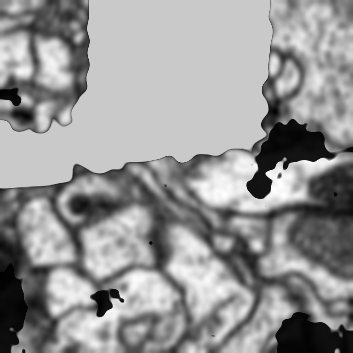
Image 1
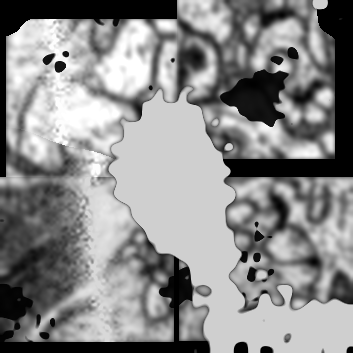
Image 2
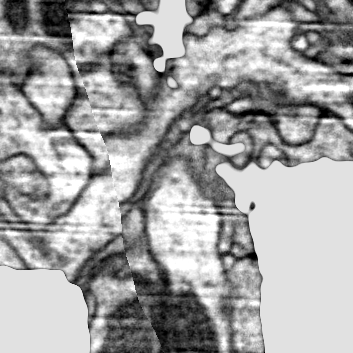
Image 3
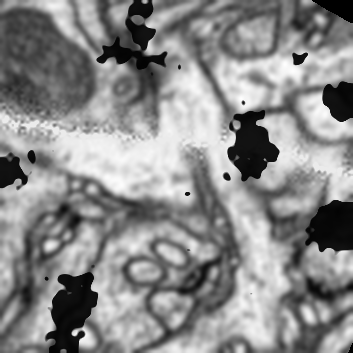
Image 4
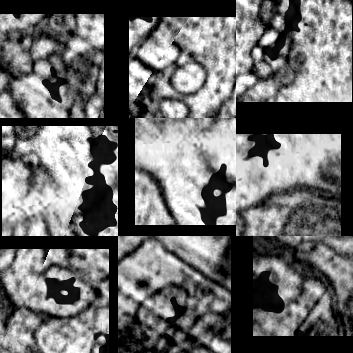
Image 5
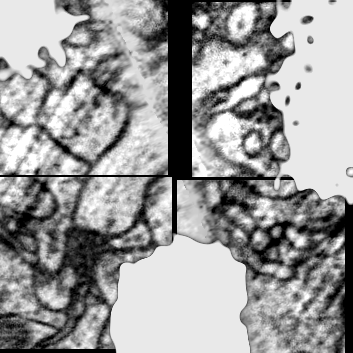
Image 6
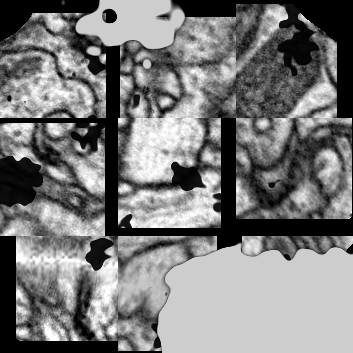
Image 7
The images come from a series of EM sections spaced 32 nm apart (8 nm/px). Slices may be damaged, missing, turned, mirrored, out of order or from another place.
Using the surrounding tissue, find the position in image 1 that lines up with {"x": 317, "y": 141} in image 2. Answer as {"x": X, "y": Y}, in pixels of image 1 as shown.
{"x": 39, "y": 80}

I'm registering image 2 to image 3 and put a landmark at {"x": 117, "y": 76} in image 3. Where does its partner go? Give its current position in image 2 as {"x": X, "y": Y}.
{"x": 185, "y": 48}

